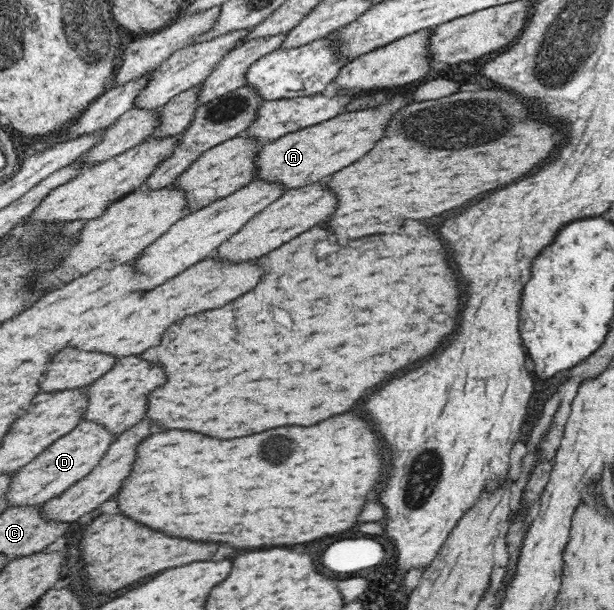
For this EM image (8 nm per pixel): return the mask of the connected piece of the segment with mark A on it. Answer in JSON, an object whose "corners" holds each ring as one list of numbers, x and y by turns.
{"corners":[[403,94,391,96,390,102,384,106,369,107,364,110,357,110,339,114,327,121,318,123,300,129,299,131,288,133,279,139,264,143,263,147,256,155,256,177,255,179,264,179,269,183,282,183,284,189,297,189,303,185,313,185,317,183,321,177,333,175,339,169,343,169,345,165,351,165,353,161,361,159,373,145,375,141,379,141,385,133,385,123,391,119,391,115,395,115,399,109,410,107,412,105,412,94]]}

